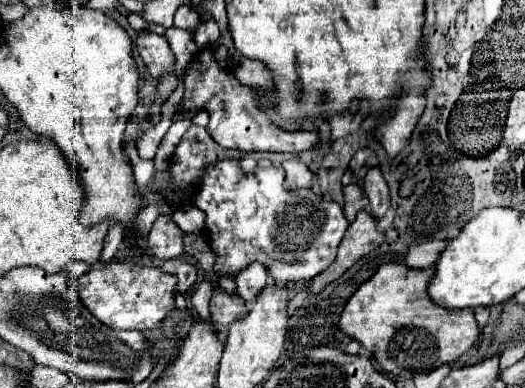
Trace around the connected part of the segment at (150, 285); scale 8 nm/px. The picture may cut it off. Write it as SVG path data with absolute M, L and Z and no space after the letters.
M110 261L104 269L90 269L70 285L78 293L88 311L112 329L148 331L160 325L160 319L174 305L176 275L164 273L160 267L146 267L136 261Z

